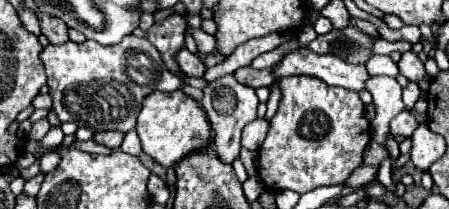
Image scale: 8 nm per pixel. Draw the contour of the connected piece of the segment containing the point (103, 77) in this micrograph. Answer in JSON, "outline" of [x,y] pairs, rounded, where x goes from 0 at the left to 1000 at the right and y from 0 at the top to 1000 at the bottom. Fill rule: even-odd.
{"outline":[[[287,167],[278,177],[269,206],[261,215],[220,215],[216,196],[185,196],[185,206],[163,206],[149,196],[140,215],[105,215],[91,244],[91,292],[100,311],[100,349],[105,349],[105,407],[109,407],[109,455],[118,464],[118,531],[127,541],[136,589],[167,589],[167,598],[185,598],[203,627],[292,627],[301,617],[301,579],[305,579],[305,541],[314,522],[314,483],[341,445],[341,435],[390,435],[408,407],[408,378],[390,368],[359,292],[354,254],[345,244],[345,225],[318,177],[301,177]]]}

